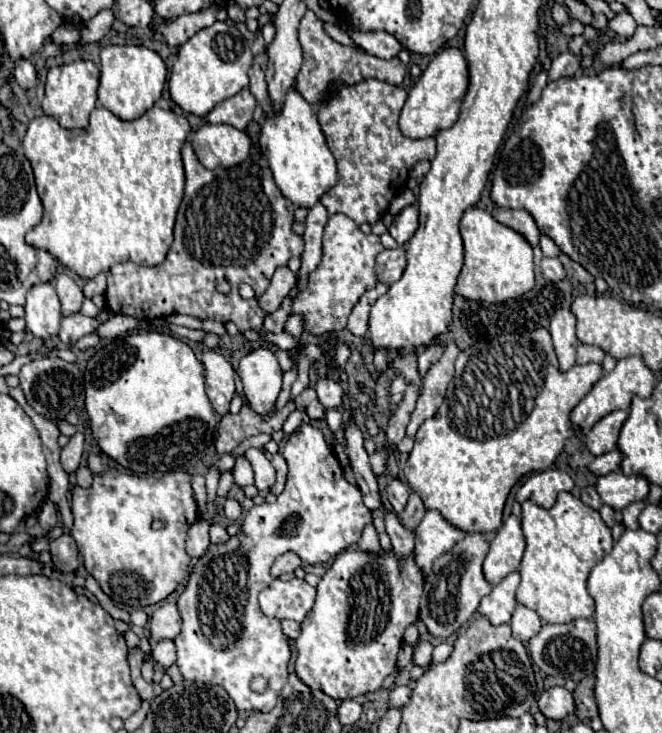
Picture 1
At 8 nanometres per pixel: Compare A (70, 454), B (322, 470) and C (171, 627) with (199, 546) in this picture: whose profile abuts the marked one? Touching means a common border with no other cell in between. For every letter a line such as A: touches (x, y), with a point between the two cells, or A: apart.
A: apart
B: touches (203, 553)
C: apart

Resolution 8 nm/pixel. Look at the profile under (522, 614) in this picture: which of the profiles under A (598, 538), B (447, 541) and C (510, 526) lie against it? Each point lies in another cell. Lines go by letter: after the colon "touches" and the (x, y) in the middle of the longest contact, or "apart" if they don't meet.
A: touches (532, 609)
B: apart
C: apart

